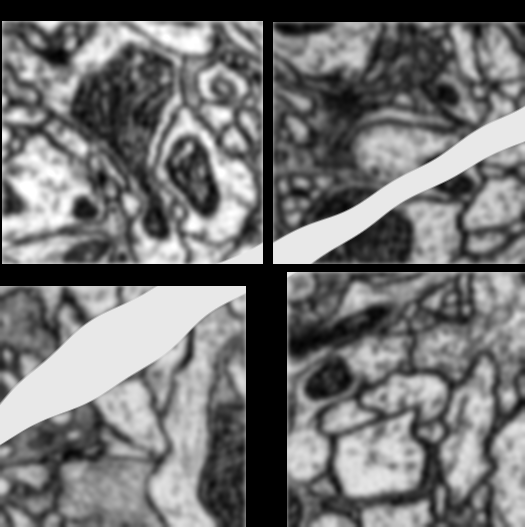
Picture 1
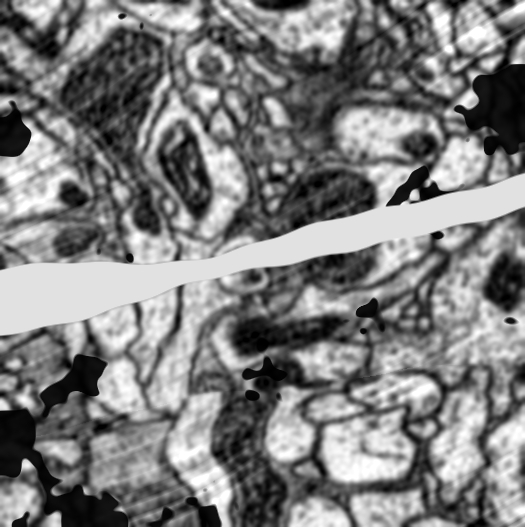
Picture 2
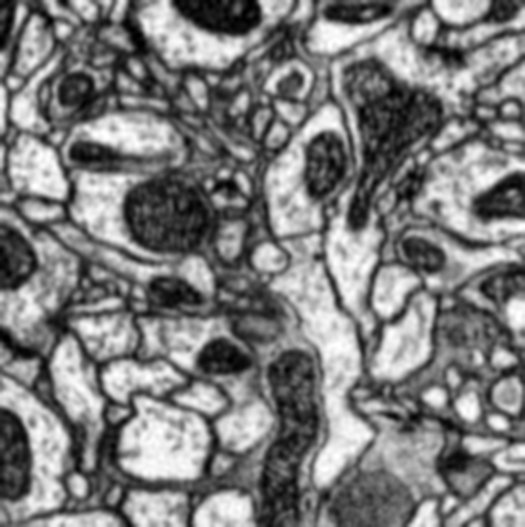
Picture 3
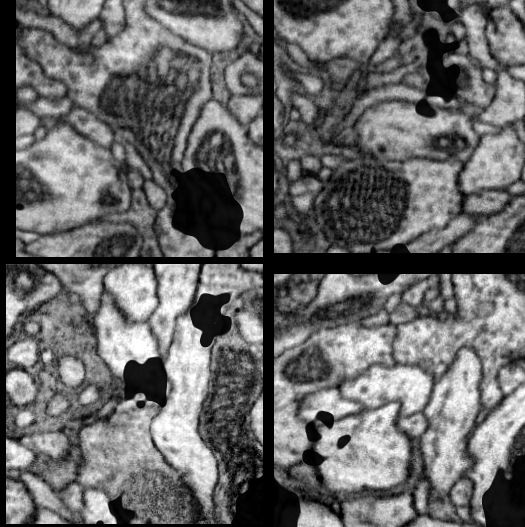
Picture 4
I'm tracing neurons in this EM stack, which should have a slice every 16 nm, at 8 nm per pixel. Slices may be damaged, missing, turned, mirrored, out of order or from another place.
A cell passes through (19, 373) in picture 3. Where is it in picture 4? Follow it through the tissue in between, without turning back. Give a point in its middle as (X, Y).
(511, 377)

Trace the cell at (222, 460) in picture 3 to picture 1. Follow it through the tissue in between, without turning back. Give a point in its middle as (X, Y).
(323, 486)

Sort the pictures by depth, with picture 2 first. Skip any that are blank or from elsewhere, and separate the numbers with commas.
2, 1, 4, 3

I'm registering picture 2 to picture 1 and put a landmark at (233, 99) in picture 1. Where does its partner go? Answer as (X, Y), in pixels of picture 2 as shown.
(220, 76)

